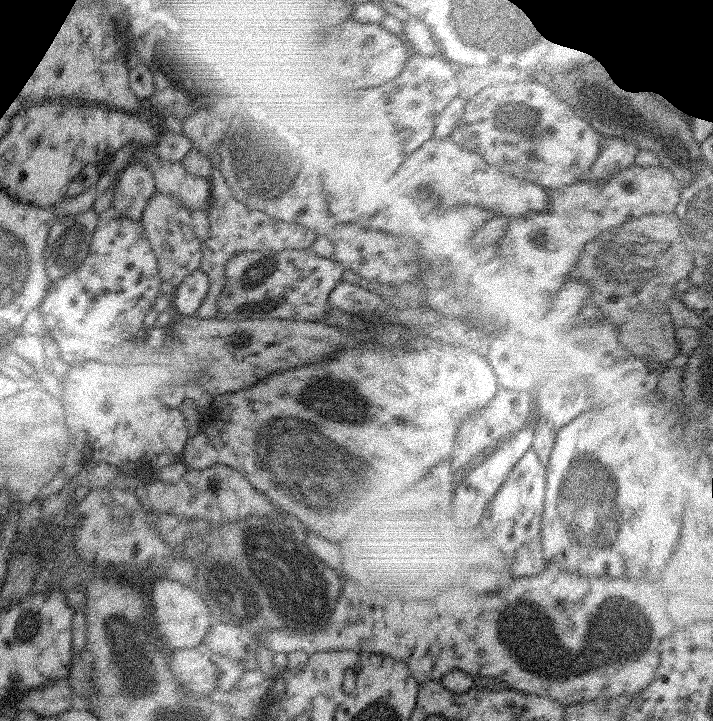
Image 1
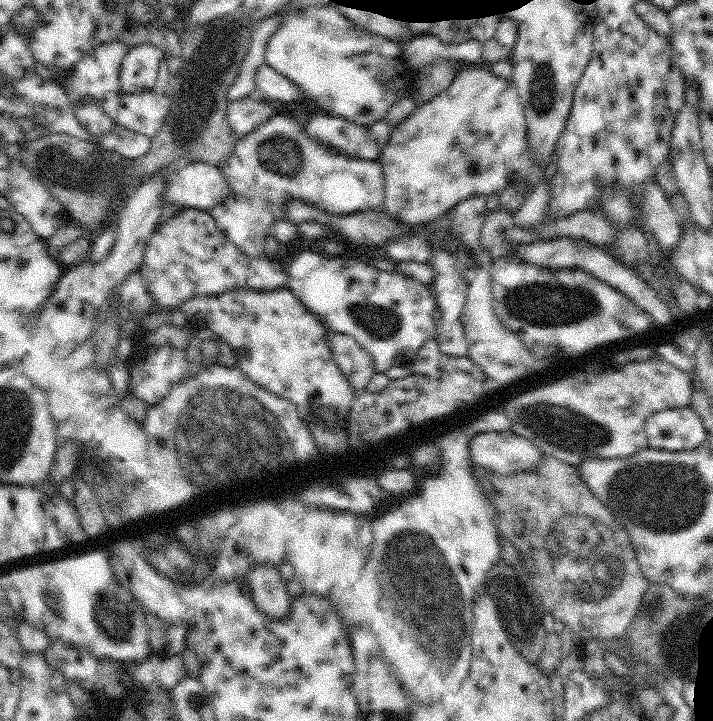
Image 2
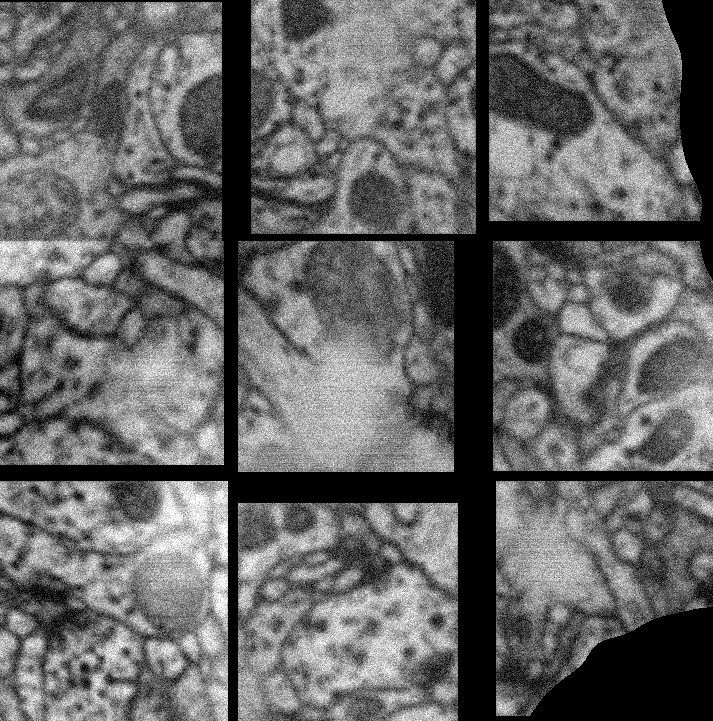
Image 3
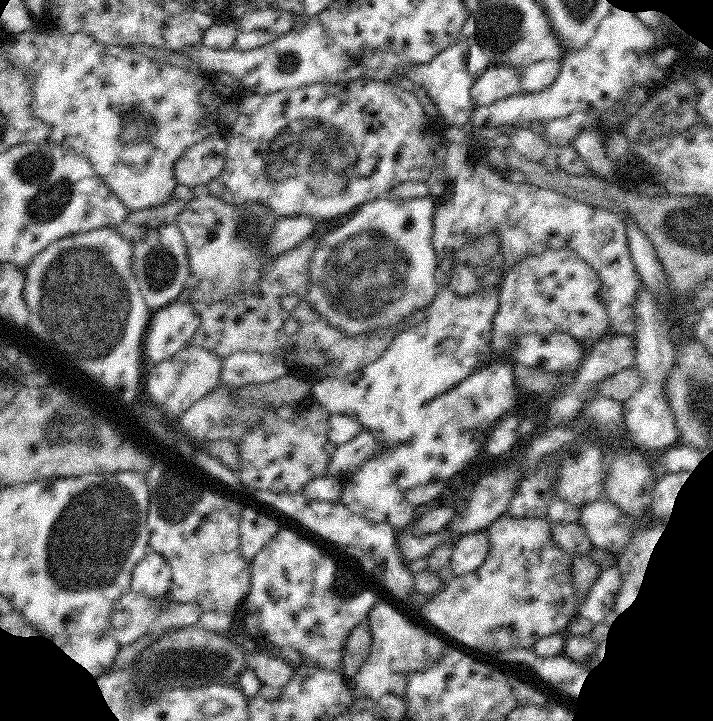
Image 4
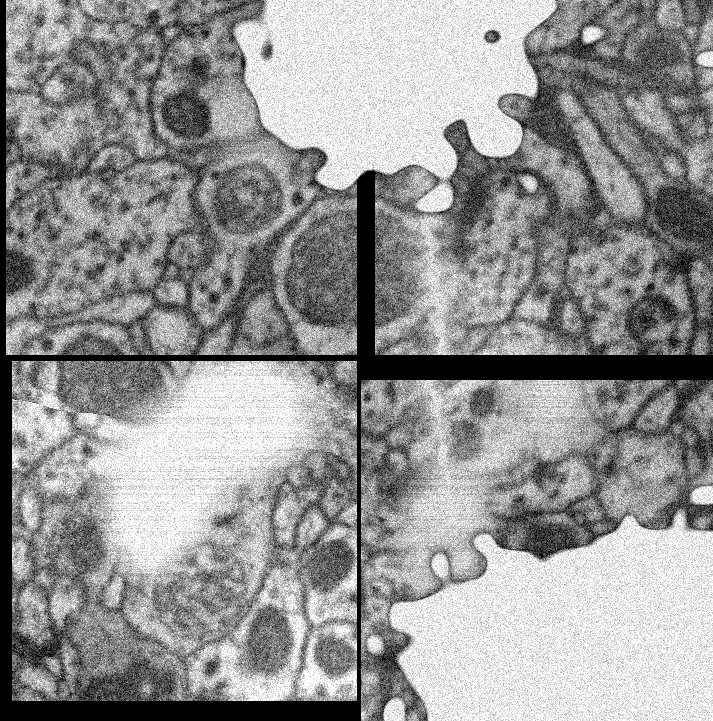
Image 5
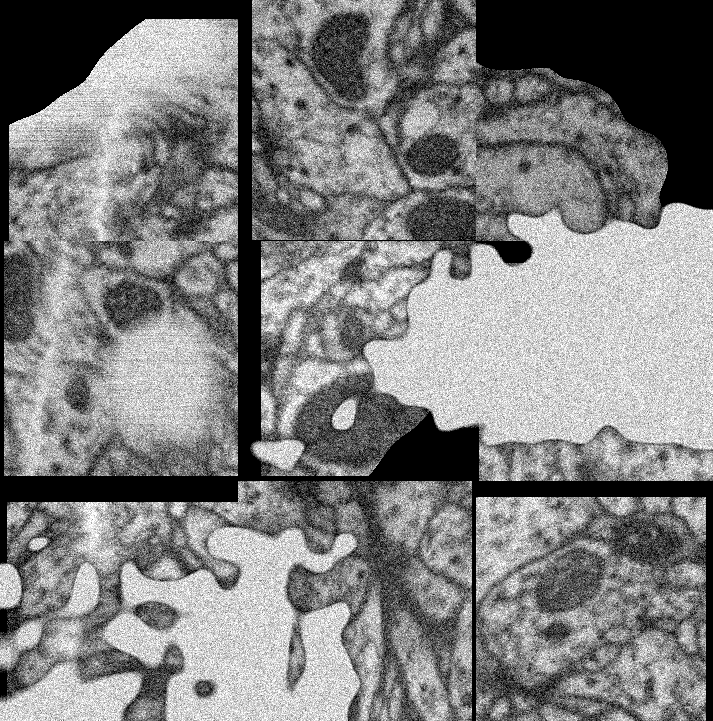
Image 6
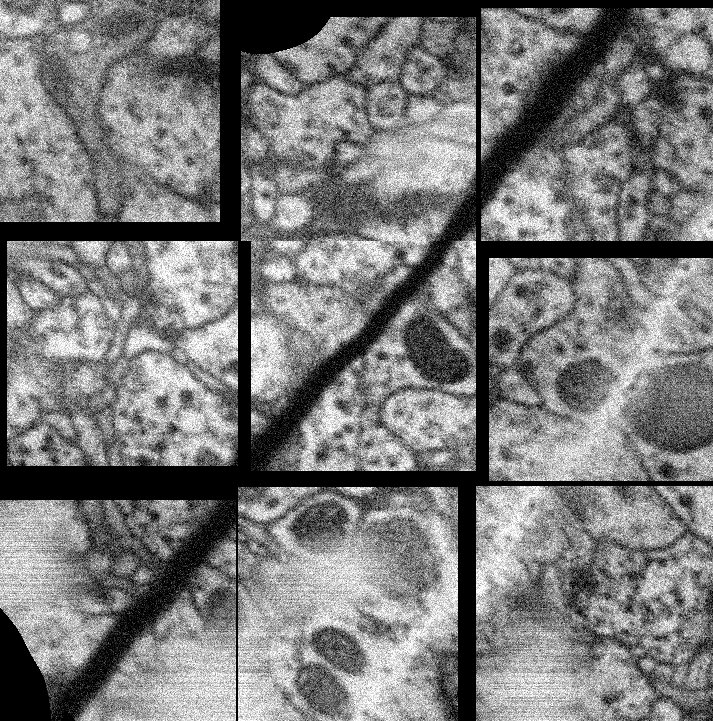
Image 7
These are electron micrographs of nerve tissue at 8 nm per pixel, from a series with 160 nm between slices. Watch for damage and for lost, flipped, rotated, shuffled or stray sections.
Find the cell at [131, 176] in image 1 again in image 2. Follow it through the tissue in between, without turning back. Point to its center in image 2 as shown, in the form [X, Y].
[332, 131]

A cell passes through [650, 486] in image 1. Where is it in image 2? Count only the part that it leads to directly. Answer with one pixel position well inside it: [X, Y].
[420, 625]

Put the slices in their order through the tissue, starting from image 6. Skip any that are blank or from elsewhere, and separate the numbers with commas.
6, 7, 4, 2, 5, 3, 1

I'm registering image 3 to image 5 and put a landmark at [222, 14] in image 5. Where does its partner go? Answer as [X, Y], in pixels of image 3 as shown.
[603, 108]

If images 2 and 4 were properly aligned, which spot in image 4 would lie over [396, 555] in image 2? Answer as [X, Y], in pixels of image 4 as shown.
[124, 307]

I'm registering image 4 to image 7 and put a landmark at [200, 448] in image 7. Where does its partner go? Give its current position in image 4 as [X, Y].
[344, 147]

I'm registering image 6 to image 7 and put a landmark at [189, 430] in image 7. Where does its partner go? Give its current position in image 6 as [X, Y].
[112, 564]

